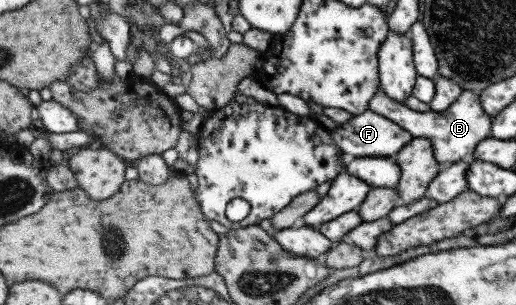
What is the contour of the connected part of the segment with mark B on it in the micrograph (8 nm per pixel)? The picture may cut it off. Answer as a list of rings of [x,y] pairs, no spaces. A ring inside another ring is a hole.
[[[379,86],[377,93],[369,102],[368,109],[399,124],[408,134],[412,134],[412,138],[428,138],[434,149],[434,158],[441,167],[469,159],[476,145],[491,134],[492,117],[484,112],[479,95],[471,90],[463,90],[461,95],[443,111],[416,112],[404,103],[390,98]]]

